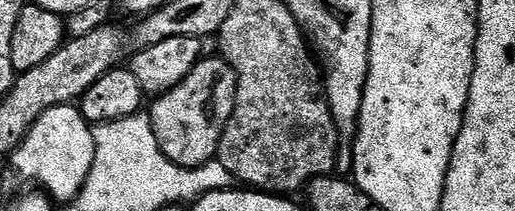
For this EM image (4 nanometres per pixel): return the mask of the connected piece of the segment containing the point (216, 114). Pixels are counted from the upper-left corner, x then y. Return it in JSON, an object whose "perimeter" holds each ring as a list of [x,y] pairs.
{"perimeter":[[[203,57],[180,85],[153,100],[154,108],[148,111],[148,118],[160,149],[173,163],[199,167],[217,156],[220,137],[232,117],[237,84],[236,73],[225,59]]]}

